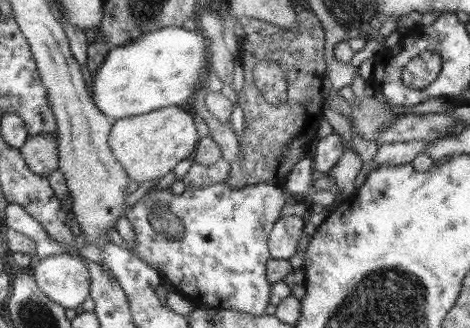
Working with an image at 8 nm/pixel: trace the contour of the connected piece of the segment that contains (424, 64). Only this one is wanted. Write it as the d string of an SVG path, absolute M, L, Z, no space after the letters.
M423 51L408 61L401 73L410 90L422 90L432 83L442 69L442 57L435 51Z

